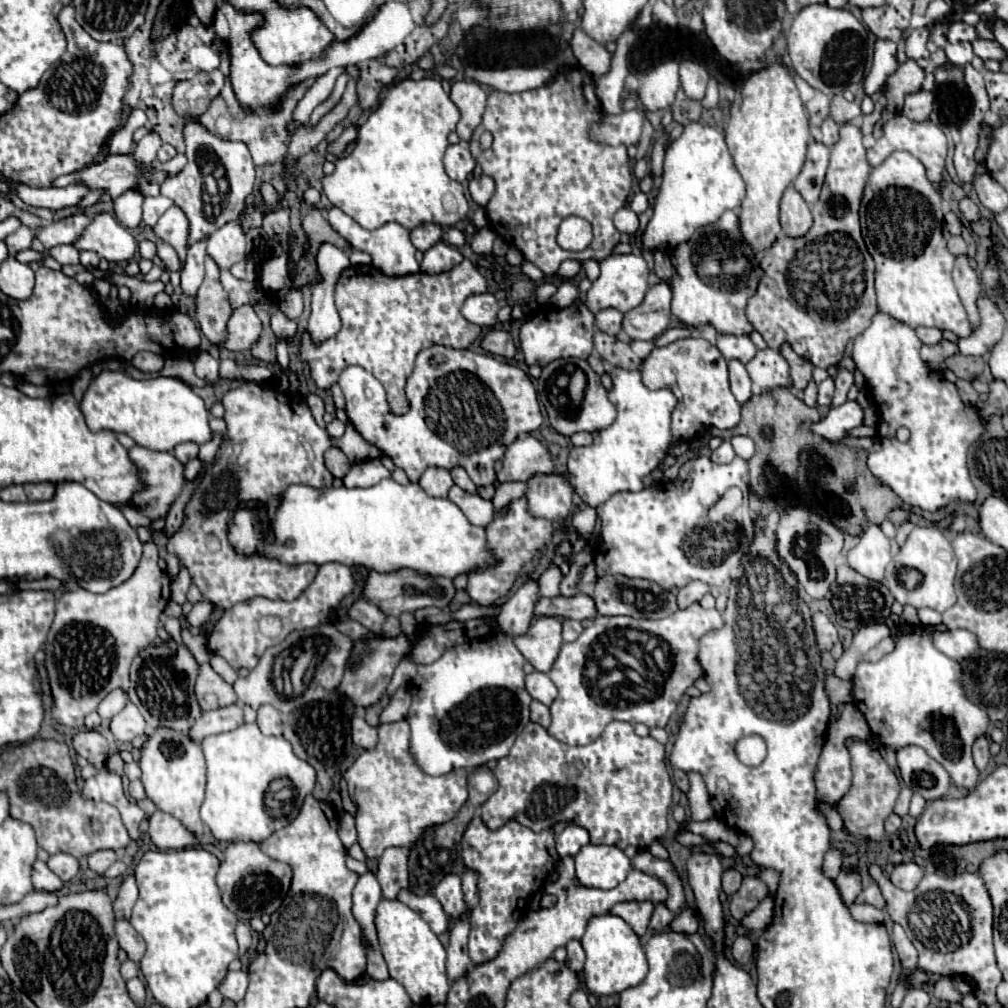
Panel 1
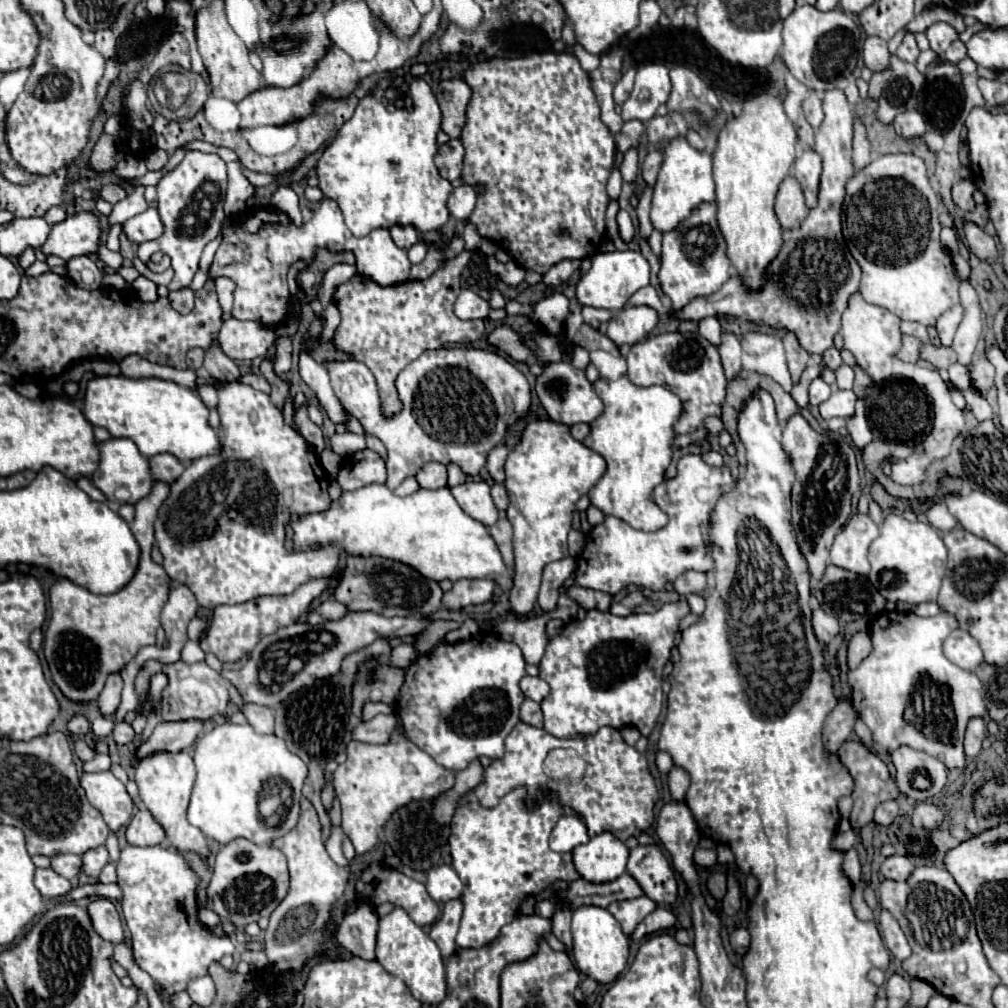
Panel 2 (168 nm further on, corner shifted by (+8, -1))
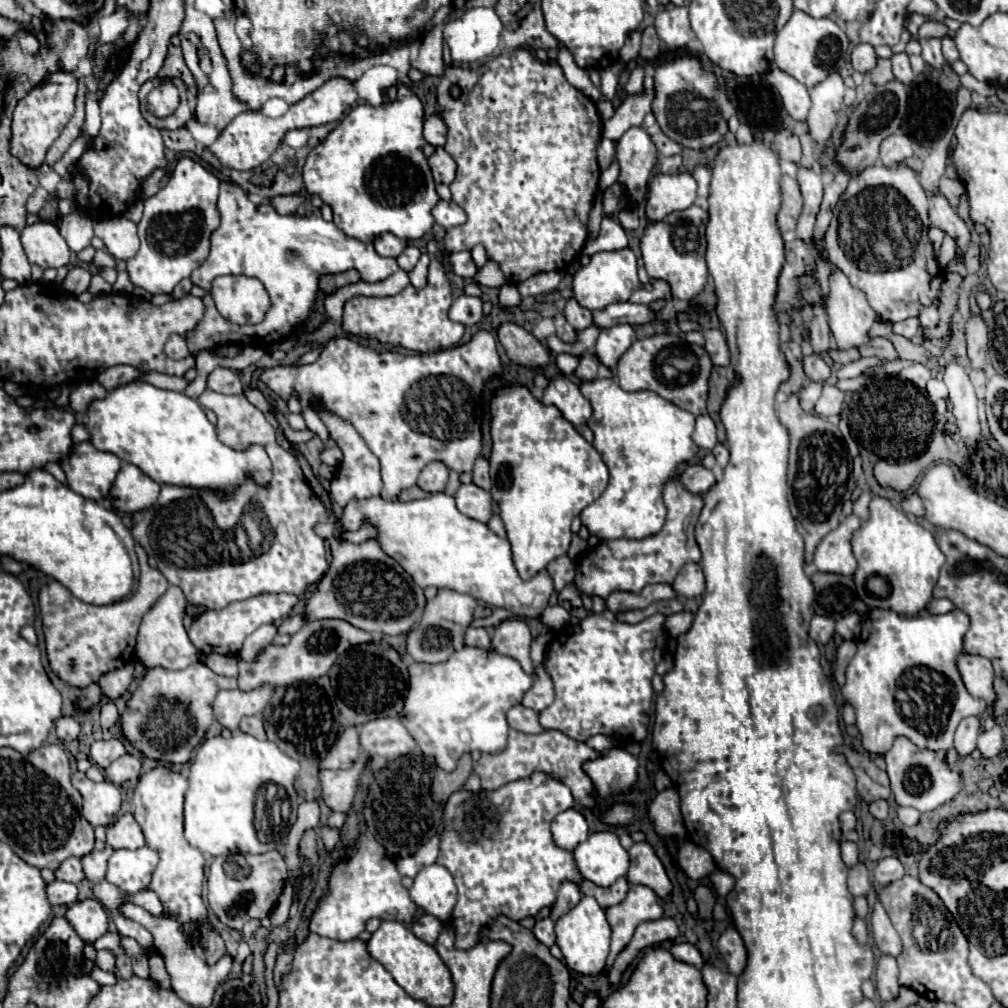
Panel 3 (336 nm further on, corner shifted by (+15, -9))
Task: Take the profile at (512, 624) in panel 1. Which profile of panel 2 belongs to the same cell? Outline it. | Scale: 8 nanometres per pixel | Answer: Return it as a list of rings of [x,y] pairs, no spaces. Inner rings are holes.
[[[545,420],[531,422],[525,428],[521,444],[507,458],[505,472],[505,488],[509,494],[507,518],[513,524],[515,550],[515,578],[509,604],[515,614],[525,616],[537,602],[543,566],[569,556],[567,532],[571,530],[575,502],[603,476],[605,462],[599,454],[583,446],[583,442],[577,442],[569,426]]]

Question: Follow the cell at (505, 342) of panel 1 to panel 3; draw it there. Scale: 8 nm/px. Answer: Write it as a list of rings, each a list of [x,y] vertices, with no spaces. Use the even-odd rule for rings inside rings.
[[[512,322],[502,324],[498,328],[498,340],[504,346],[508,358],[518,364],[538,368],[548,364],[550,360],[548,346],[518,324],[512,324]]]

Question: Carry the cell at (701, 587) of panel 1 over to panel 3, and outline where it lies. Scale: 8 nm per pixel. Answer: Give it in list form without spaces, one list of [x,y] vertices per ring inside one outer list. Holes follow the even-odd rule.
[[[686,564],[686,566],[678,572],[678,576],[676,576],[676,580],[674,580],[672,586],[674,586],[676,592],[678,592],[680,596],[684,596],[684,598],[700,596],[700,594],[704,592],[704,588],[706,588],[706,584],[704,584],[704,574],[702,574],[700,564]]]

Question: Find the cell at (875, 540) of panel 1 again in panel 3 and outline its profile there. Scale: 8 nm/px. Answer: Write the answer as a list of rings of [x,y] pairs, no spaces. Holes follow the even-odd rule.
[[[854,514],[846,516],[840,526],[828,532],[814,552],[814,564],[820,572],[836,572],[842,576],[852,576],[856,572],[856,558],[852,554],[852,532],[860,528],[862,520]]]

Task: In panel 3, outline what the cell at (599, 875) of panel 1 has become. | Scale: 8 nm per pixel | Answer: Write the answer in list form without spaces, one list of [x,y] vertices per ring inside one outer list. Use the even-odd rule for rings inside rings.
[[[594,832],[574,848],[580,874],[596,886],[610,886],[628,872],[628,852],[614,832]]]

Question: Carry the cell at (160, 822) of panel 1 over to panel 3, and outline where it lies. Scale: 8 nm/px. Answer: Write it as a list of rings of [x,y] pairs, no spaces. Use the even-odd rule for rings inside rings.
[[[122,814],[118,820],[106,826],[106,846],[110,846],[112,850],[136,850],[144,844],[144,834],[132,814]]]

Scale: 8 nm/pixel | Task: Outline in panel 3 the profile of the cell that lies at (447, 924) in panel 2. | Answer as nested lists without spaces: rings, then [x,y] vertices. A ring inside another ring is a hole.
[[[422,914],[416,922],[410,924],[410,930],[424,942],[428,944],[434,944],[436,942],[436,936],[442,932],[444,924],[440,920],[436,920],[436,916],[428,916],[428,914]]]

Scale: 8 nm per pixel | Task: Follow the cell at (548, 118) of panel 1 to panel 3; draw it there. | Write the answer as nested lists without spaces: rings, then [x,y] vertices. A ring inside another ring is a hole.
[[[524,48],[500,54],[480,70],[448,66],[438,84],[436,100],[440,100],[436,114],[448,128],[444,150],[458,164],[456,180],[450,184],[452,202],[468,216],[462,226],[446,232],[444,248],[458,252],[482,244],[488,260],[498,262],[508,284],[570,266],[588,240],[586,222],[600,180],[596,144],[602,138],[602,118],[596,102],[570,86],[558,64],[544,64]],[[452,84],[472,88],[464,90],[460,100],[452,100],[448,94]]]

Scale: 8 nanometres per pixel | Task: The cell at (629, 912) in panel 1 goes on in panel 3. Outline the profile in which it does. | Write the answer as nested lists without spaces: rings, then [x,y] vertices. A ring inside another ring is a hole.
[[[632,884],[626,898],[620,904],[610,906],[606,910],[610,928],[612,928],[612,944],[610,944],[606,968],[608,970],[612,968],[620,950],[628,946],[628,942],[632,940],[638,924],[648,920],[660,920],[662,914],[664,914],[664,908],[656,892],[652,892],[648,886]]]

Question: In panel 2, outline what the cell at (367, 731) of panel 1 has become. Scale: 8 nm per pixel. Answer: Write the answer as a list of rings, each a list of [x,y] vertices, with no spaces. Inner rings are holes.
[[[395,714],[391,716],[375,716],[369,722],[359,722],[353,726],[353,740],[367,742],[367,744],[383,744],[387,742],[387,736],[393,732],[393,728],[399,726],[399,720]]]

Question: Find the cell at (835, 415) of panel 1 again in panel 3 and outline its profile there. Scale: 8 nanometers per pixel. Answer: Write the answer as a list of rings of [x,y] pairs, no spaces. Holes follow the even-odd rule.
[[[824,384],[822,388],[822,394],[816,402],[816,414],[818,416],[832,416],[832,414],[840,414],[842,410],[842,404],[844,404],[844,392],[838,390],[834,384]]]

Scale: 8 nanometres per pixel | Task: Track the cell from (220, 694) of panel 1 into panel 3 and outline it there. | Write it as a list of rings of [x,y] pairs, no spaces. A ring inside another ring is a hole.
[[[196,662],[190,664],[184,670],[166,670],[166,668],[150,668],[146,676],[140,680],[136,690],[132,692],[130,700],[126,702],[126,710],[120,718],[122,736],[128,738],[146,758],[158,760],[158,762],[170,762],[170,764],[186,764],[190,762],[192,750],[202,742],[208,726],[214,722],[212,714],[212,702],[222,688],[236,688],[236,678],[220,676],[212,672],[206,664]]]

